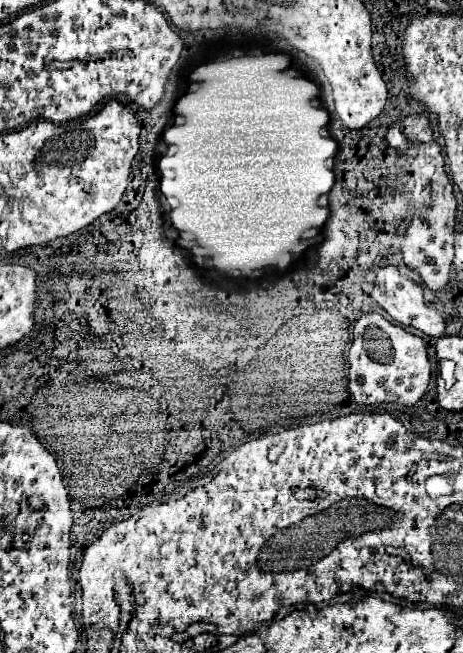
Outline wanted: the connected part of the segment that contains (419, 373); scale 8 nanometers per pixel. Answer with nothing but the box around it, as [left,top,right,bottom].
[349,312,431,406]

